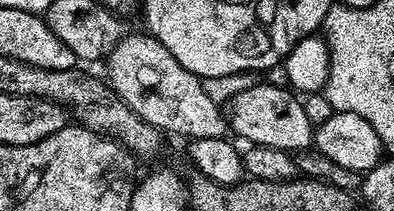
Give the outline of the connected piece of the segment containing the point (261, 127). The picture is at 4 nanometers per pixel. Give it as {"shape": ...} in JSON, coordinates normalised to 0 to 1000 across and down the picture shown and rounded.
{"shape":[[[678,389],[619,417],[574,493],[579,602],[632,687],[695,692],[718,720],[759,730],[794,697],[797,592],[777,559],[769,469],[749,431]]]}

